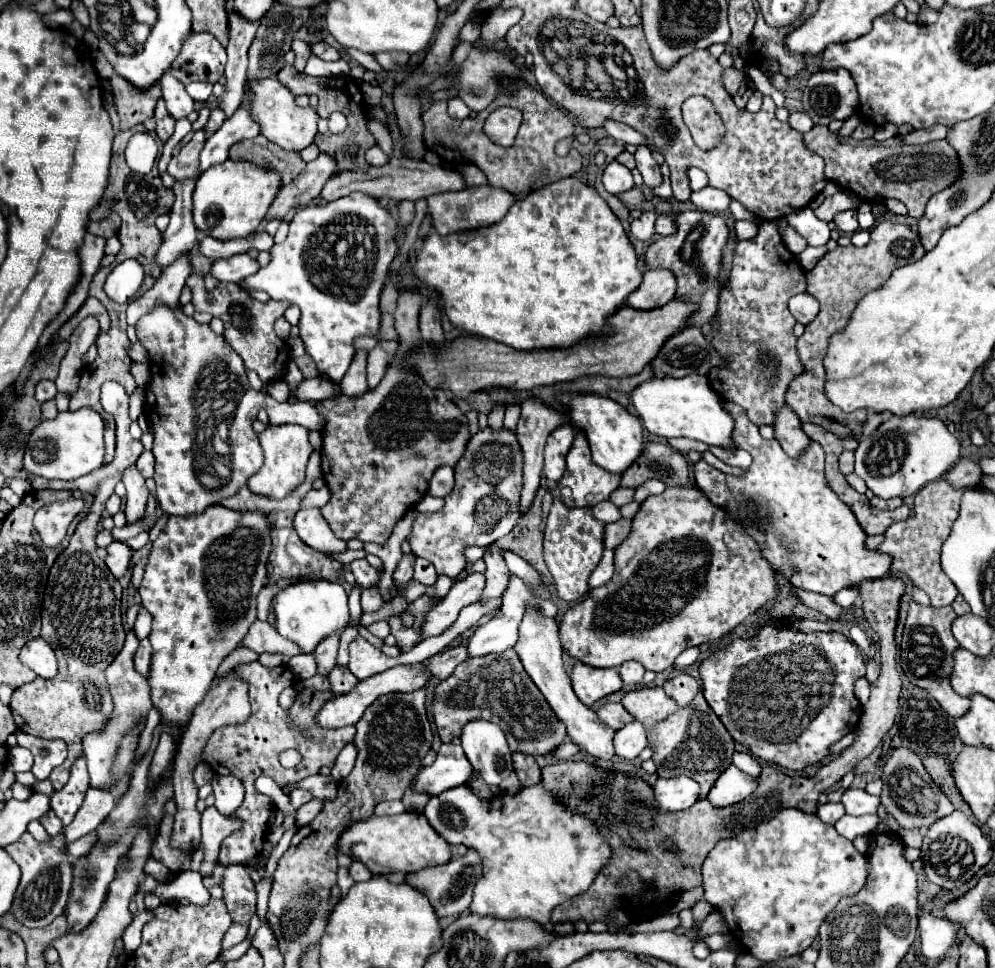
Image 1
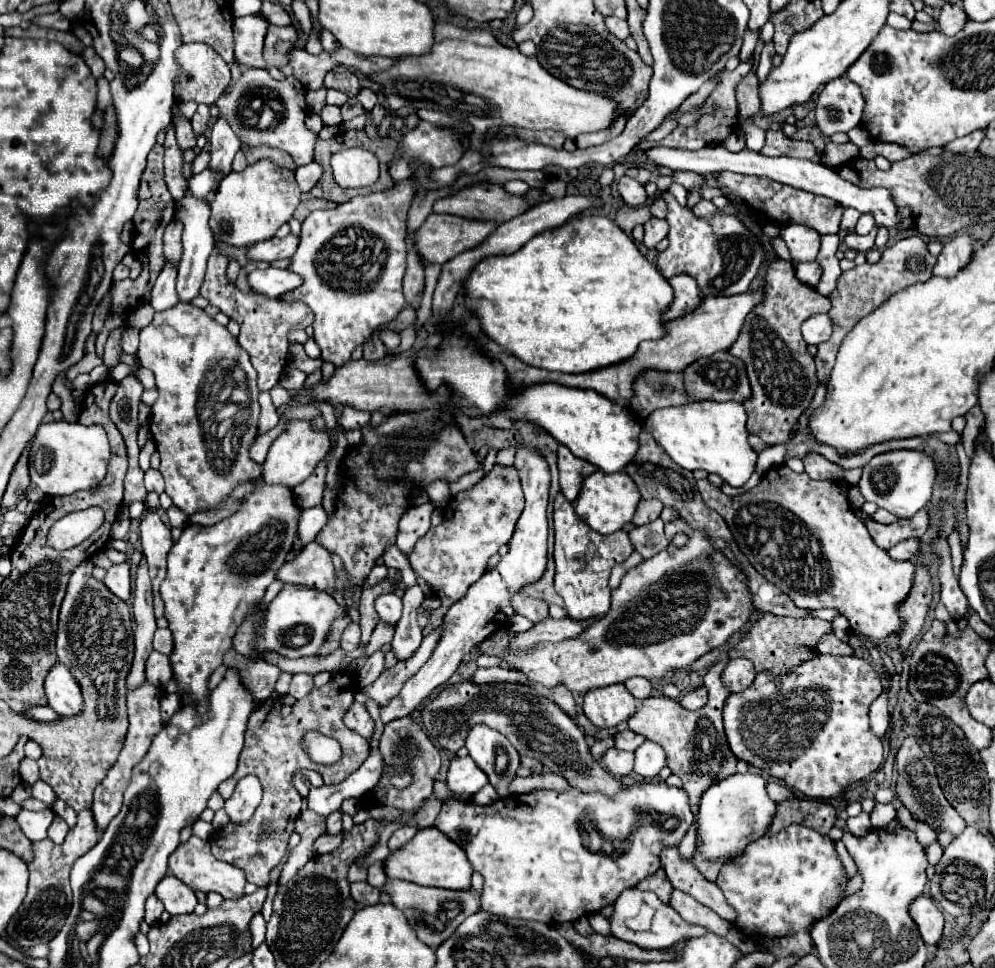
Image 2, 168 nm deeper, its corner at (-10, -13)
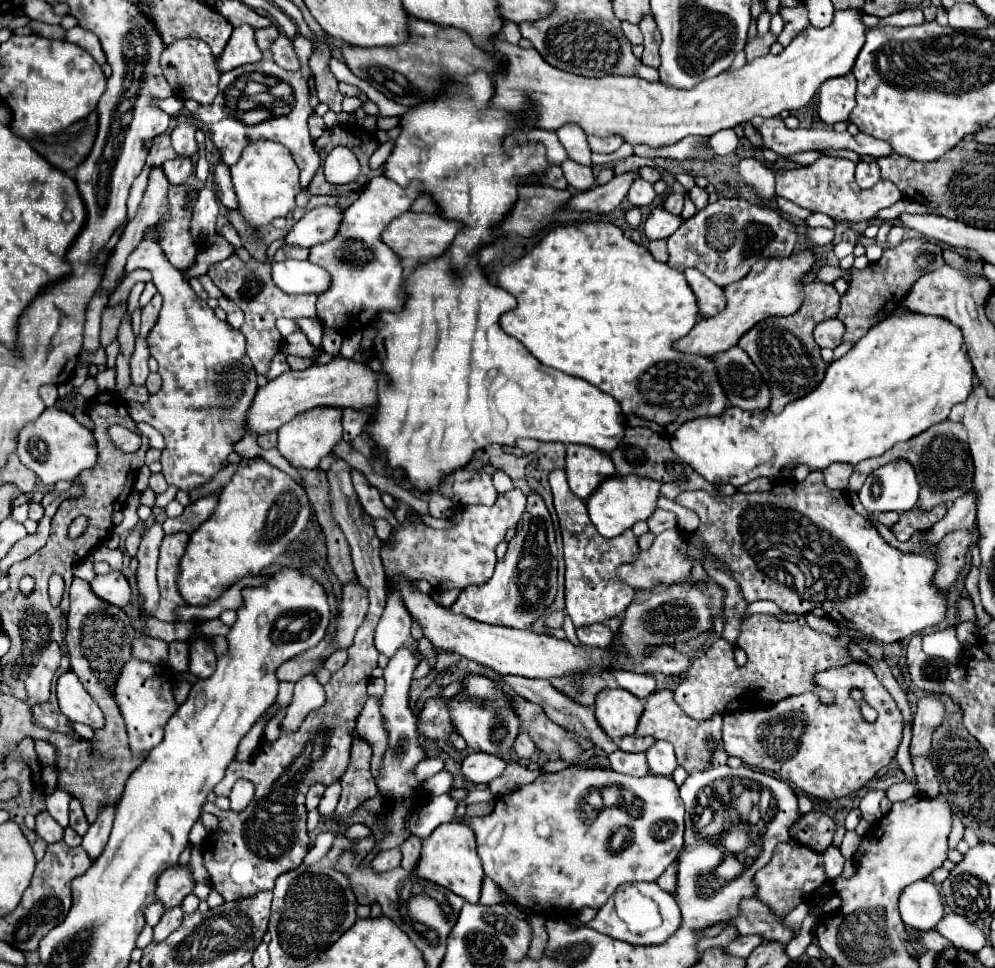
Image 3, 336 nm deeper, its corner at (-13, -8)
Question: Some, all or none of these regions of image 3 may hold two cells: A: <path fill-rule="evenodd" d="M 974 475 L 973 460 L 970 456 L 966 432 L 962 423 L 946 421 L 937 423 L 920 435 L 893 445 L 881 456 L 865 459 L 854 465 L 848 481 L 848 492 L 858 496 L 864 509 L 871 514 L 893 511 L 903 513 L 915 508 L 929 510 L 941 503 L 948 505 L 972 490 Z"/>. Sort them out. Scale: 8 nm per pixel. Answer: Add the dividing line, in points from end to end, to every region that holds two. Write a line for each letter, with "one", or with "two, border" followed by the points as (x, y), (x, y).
A: two, border (857, 494), (864, 479), (877, 466), (902, 458), (915, 470), (920, 484), (918, 507)

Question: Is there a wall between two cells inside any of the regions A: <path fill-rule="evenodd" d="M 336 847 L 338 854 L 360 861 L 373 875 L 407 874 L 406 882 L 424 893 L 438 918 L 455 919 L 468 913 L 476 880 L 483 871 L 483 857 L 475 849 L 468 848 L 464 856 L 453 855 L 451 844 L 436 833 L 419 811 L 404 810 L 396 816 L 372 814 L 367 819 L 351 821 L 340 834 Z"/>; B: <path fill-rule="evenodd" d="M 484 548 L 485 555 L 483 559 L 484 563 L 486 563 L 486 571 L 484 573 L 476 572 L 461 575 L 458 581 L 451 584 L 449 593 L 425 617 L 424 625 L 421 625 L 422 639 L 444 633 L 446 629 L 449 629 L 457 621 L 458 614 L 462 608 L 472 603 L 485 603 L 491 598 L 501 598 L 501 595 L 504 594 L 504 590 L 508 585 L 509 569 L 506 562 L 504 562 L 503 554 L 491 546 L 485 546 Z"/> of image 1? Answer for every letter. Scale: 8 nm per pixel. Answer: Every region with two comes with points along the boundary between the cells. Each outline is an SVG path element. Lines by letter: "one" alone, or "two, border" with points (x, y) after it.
A: two, border (453, 855), (442, 864), (427, 866), (407, 874)
B: two, border (484, 573), (485, 584), (479, 594), (479, 601)

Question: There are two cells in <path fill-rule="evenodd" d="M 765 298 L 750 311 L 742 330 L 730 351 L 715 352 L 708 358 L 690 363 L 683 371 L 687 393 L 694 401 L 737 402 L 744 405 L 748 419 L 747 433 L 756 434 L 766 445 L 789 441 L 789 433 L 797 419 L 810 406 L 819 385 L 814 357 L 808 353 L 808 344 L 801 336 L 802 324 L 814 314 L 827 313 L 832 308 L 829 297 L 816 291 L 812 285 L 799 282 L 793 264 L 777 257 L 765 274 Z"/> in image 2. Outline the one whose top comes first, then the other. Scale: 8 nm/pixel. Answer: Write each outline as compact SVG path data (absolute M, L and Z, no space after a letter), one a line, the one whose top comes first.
M777 257L765 274L765 298L762 304L750 311L742 330L730 348L732 356L743 360L750 382L751 397L743 402L748 419L747 433L756 434L766 445L783 444L789 441L789 433L797 419L810 406L819 385L814 357L808 353L808 344L801 336L802 324L814 314L827 313L832 308L829 297L816 291L812 285L799 282L793 264Z
M729 351L715 352L708 358L690 363L683 371L687 393L694 401L713 400L716 402L743 402L751 397L752 390L743 360L732 356Z

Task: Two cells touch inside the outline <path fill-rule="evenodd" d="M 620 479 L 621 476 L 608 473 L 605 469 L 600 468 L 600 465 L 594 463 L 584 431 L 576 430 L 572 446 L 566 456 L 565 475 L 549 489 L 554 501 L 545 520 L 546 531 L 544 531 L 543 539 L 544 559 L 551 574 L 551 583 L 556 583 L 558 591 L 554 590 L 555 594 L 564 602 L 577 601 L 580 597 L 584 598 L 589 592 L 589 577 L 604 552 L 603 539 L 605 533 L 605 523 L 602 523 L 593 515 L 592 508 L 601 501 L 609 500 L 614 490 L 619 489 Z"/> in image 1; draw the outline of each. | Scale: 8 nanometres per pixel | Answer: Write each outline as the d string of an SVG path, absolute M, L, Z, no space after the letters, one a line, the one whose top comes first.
M576 430L569 453L566 456L565 475L549 489L553 498L560 499L566 506L593 508L601 501L609 500L614 490L619 489L621 476L608 473L592 460L588 439L582 430Z
M557 498L549 510L543 539L544 559L551 574L551 583L556 583L558 589L554 590L555 594L564 602L574 602L589 592L589 577L604 552L605 523L593 515L592 508L566 506Z

